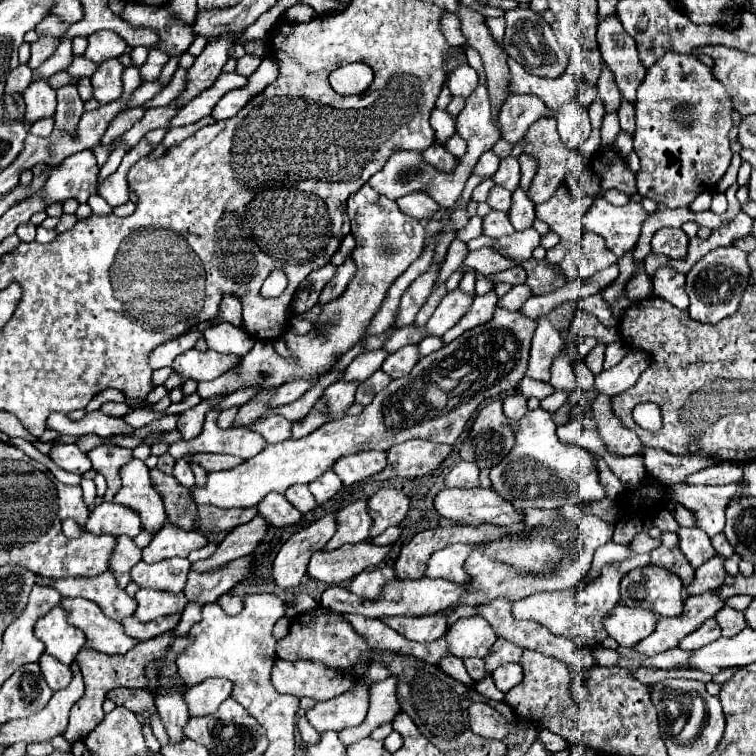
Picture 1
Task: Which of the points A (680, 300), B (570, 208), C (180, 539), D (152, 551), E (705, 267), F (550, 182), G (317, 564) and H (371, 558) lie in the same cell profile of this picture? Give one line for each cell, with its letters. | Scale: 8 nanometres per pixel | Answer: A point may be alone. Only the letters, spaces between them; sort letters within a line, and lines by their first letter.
A
B
C D
E
F
G H

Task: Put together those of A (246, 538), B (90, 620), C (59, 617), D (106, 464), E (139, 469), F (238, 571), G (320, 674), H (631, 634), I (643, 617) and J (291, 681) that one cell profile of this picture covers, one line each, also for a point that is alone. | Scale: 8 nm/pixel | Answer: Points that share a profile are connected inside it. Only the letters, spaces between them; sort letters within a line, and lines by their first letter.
A
B
C
D
E
F
G J
H I

